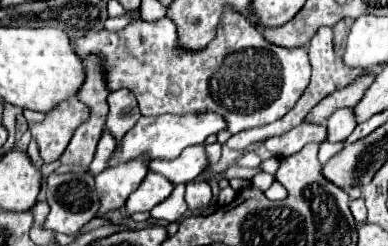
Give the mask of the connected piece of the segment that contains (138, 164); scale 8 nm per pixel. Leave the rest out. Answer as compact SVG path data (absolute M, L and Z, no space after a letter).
M144 154L126 164L106 168L102 174L96 176L96 192L100 196L100 216L126 204L128 196L146 178L148 162L150 158Z

